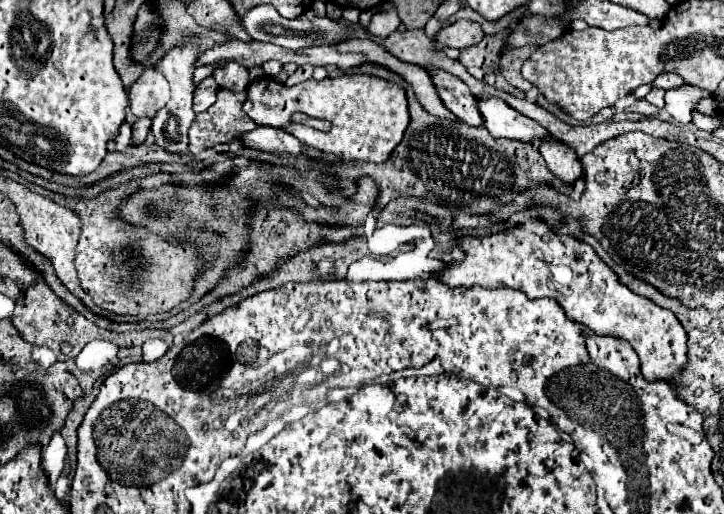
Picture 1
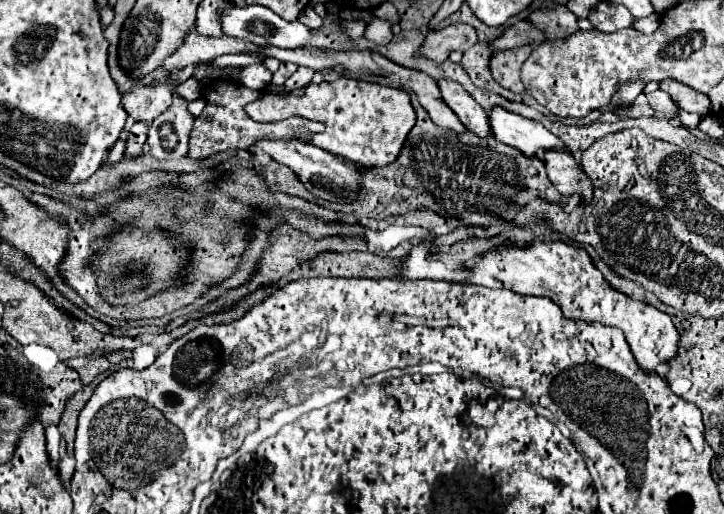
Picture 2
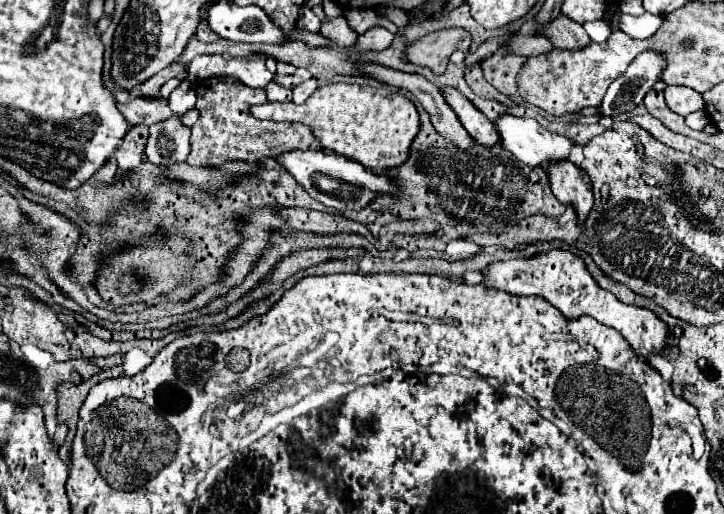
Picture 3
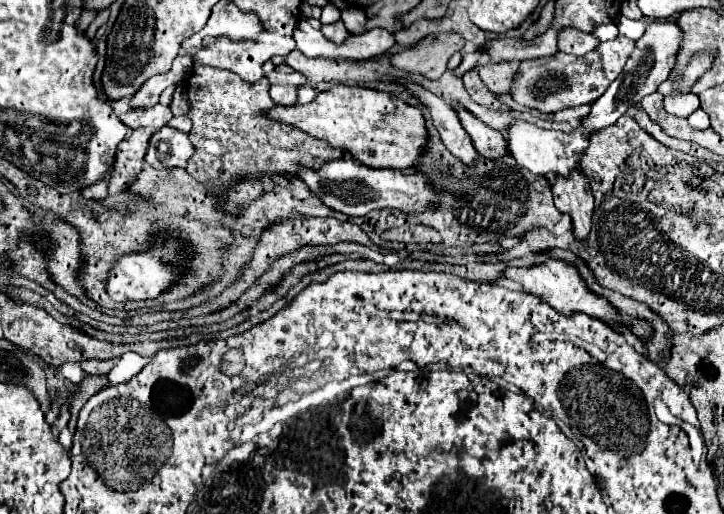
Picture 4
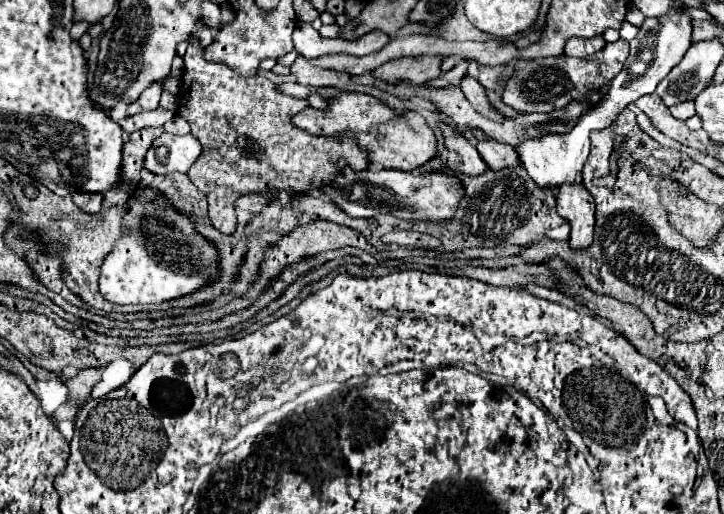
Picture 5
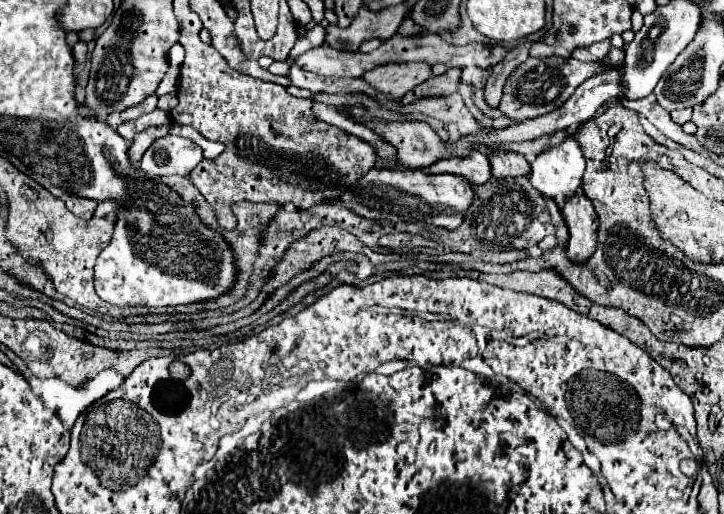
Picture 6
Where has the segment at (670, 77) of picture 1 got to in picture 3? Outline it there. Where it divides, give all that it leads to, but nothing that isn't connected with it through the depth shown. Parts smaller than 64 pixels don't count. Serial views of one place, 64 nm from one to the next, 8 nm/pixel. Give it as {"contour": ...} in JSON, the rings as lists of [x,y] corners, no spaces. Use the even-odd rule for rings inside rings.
{"contour":[[[668,86],[664,90],[666,94],[666,104],[672,112],[680,114],[680,116],[688,116],[696,110],[704,108],[704,100],[698,92],[694,92],[692,88],[682,88],[682,86]]]}

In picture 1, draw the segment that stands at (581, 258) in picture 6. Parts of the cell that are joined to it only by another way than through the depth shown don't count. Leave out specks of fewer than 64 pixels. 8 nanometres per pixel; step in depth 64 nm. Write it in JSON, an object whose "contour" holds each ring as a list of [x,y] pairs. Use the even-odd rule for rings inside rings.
{"contour":[[[550,140],[540,142],[540,154],[546,160],[548,170],[558,176],[564,184],[574,184],[578,178],[582,178],[582,164],[572,148],[568,148],[562,142]]]}

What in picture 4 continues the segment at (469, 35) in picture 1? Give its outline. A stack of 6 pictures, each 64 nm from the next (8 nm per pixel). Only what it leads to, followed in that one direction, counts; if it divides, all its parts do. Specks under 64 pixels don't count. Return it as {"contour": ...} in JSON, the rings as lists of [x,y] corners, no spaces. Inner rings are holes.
{"contour":[[[444,34],[442,38],[426,36],[410,50],[394,54],[390,58],[390,64],[404,72],[422,74],[428,80],[438,80],[446,70],[448,58],[462,48],[464,38],[460,34]]]}

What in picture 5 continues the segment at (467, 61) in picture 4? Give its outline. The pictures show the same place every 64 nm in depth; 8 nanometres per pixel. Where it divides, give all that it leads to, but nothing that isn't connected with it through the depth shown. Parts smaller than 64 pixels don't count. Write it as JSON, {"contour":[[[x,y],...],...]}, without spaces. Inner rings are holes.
{"contour":[[[460,60],[460,62],[458,62],[450,72],[442,74],[442,76],[440,76],[440,78],[436,78],[434,82],[426,82],[426,86],[430,86],[430,88],[448,88],[448,86],[458,86],[458,84],[460,84],[460,80],[466,76],[468,64],[470,64],[470,62]]]}

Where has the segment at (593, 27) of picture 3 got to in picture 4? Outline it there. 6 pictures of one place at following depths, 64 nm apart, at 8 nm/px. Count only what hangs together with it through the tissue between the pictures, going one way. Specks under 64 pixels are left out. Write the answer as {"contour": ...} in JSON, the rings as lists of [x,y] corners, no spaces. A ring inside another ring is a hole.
{"contour":[[[602,24],[602,28],[598,26],[596,30],[594,30],[594,36],[598,36],[602,42],[606,42],[606,40],[614,40],[616,36],[618,36],[618,28],[614,26],[614,24]]]}

